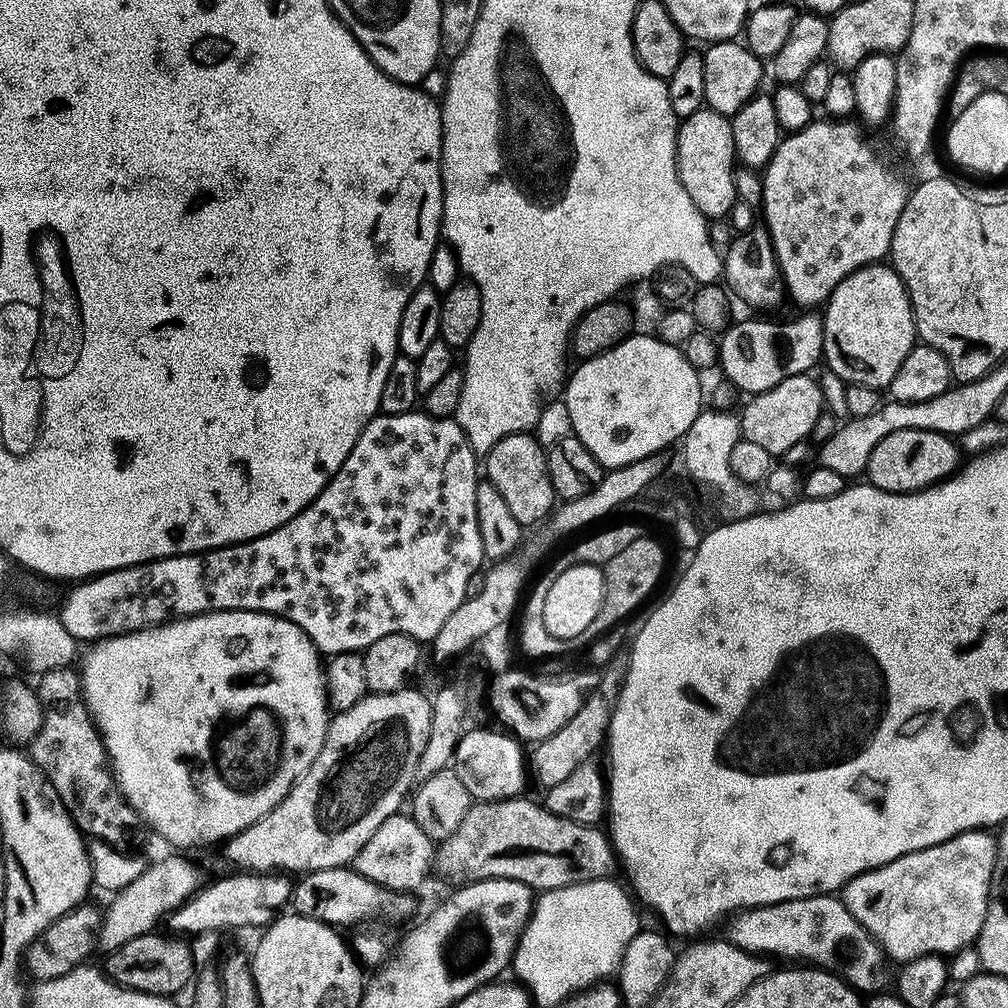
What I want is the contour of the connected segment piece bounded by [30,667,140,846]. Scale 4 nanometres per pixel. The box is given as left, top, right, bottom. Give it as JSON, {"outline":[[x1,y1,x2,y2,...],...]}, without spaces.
{"outline":[[69,667,41,677,38,693,46,711,43,728,31,745,30,755,55,785,80,831,97,841,120,846,140,819,116,785,104,740,84,700,83,679,74,671]]}

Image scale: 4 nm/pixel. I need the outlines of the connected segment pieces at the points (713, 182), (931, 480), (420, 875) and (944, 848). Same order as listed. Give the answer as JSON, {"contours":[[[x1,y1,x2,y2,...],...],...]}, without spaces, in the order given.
{"contours":[[[707,106,701,107,701,109,701,112,694,113,685,124,683,121,679,125,680,133,676,143,676,161,680,171,680,181,686,190,686,194,690,194,690,202,694,202,694,206,698,208,701,215,708,217,709,221,716,222,719,216,727,217,738,201,738,195,736,195,738,157,731,119,712,111]],[[902,430,898,434,890,434,890,438,883,440,868,459,868,469,866,480,869,485,883,492,888,492,892,496,905,496,911,492,925,492,936,484,942,483,956,475,962,467,960,460,960,448,955,439,951,436,934,434,933,432,923,432,922,430]],[[397,814,391,816,388,821,382,822,378,834,374,834,372,841,367,843,363,851,358,854,354,868,370,882,387,888,389,892,416,894,419,888,427,882,428,875,433,875,438,844,437,841,430,839,426,830,411,815,404,815]],[[991,831,967,832,950,842,903,856,901,860,854,878,843,889,842,899,850,914,854,914,854,918,866,926,870,935,884,945,884,951,893,961,907,962,923,956,952,958,955,952,971,944,973,947,979,941,998,880,996,863,1000,860,1000,851,1001,845]]]}

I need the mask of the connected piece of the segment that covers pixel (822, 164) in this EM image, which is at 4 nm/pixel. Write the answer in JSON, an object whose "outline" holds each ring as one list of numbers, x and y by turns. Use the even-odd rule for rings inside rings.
{"outline":[[817,119,801,132,785,135,780,141,780,149,762,172,762,224,772,240,787,299,792,299,802,308,800,310,816,310,827,305,834,290,846,278,891,257,894,230,898,230,898,222,914,191,913,185,908,185,907,178,892,169,886,157,876,156,875,146,864,137,865,129,859,123,823,119]]}

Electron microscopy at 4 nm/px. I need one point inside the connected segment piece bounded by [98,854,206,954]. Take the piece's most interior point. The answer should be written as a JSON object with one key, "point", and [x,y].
{"point":[167,885]}

